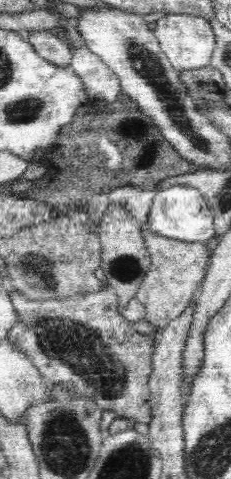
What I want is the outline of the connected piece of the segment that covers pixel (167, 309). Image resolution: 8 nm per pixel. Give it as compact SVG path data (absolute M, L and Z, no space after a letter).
M145 225L142 233L152 262L143 283L137 289L136 298L146 309L143 318L155 327L161 328L167 326L173 319L177 319L185 307L191 303L191 299L194 299L206 276L210 255L205 242L184 242L161 237L148 231Z

